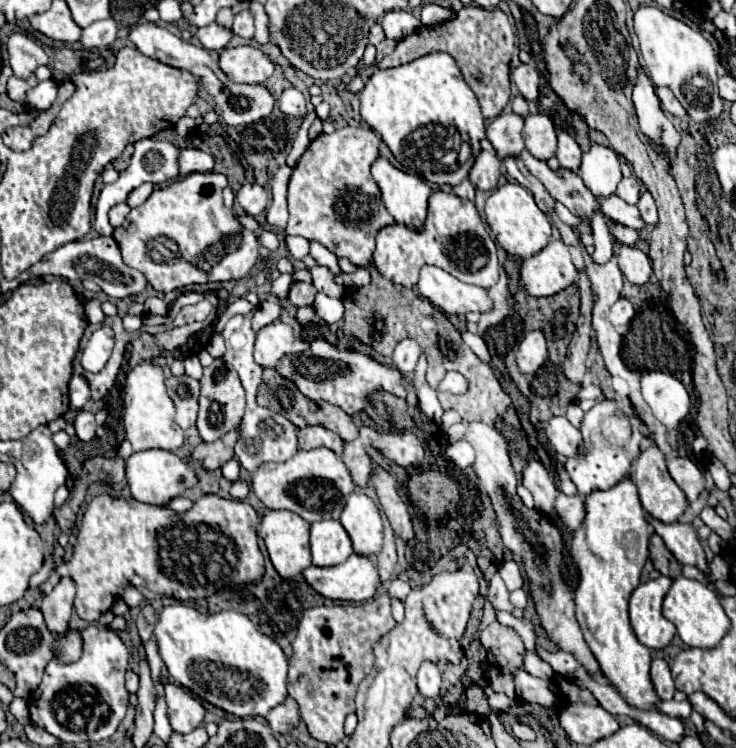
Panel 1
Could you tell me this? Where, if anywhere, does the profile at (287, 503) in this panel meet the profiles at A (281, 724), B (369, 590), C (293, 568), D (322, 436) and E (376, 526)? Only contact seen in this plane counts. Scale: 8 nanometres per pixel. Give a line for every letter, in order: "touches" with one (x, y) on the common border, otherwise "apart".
A: apart
B: apart
C: touches (291, 512)
D: touches (321, 447)
E: touches (345, 501)

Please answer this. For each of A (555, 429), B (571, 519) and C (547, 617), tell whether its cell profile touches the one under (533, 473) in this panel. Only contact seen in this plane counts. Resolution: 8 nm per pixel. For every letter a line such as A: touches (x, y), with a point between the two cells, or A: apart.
A: apart
B: touches (554, 502)
C: touches (541, 512)

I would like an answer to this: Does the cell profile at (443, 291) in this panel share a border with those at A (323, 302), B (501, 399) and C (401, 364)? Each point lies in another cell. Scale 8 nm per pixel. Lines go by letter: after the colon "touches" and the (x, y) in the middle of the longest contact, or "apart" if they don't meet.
A: apart
B: touches (430, 301)
C: apart

